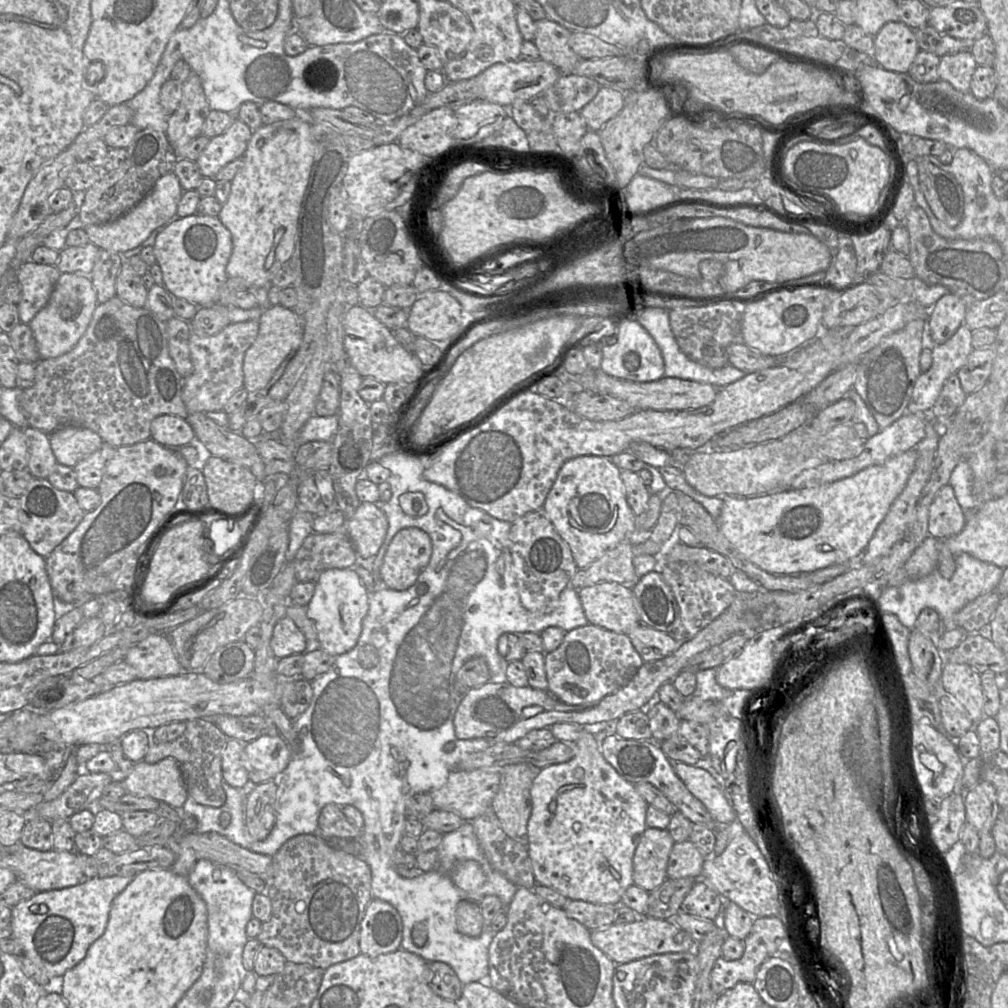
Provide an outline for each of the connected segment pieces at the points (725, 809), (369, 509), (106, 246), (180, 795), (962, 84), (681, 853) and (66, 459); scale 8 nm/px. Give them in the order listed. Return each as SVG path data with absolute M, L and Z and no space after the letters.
M683 762L674 763L674 770L687 789L707 808L720 824L736 820L736 812L726 798L721 785L706 769Z
M360 503L344 526L344 531L358 554L358 560L374 557L378 553L385 540L388 525L380 503Z
M169 172L157 180L152 191L139 204L120 218L106 224L82 227L89 241L98 248L122 254L141 245L154 230L164 227L177 217L177 208L183 192L176 174Z
M165 758L155 764L144 760L135 763L121 782L130 794L151 797L161 803L181 809L188 797L180 766L173 758Z
M970 51L945 55L940 58L938 76L956 90L970 92L971 79L977 66Z
M690 841L675 842L669 855L667 878L700 878L705 857Z
M65 426L49 435L49 442L57 463L73 468L103 444L94 431L79 426Z

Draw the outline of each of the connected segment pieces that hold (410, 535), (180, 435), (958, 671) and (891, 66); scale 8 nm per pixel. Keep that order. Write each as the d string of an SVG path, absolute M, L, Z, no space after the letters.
M416 527L401 529L393 537L380 567L384 585L392 590L407 590L428 565L432 554L430 536Z
M171 414L156 417L151 423L151 437L157 443L170 448L189 445L195 433L187 419Z
M946 662L940 677L940 691L952 695L973 723L984 718L980 674L967 664Z
M900 21L888 22L873 38L875 63L887 71L908 73L920 51L914 30Z

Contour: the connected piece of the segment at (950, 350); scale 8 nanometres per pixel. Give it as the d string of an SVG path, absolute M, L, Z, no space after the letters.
M963 323L946 342L932 346L932 364L916 379L907 412L930 412L946 379L965 365L968 355L973 350L972 333Z

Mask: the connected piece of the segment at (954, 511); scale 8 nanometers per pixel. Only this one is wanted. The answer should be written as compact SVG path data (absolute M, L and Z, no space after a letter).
M948 484L936 494L929 507L928 535L948 539L960 533L966 524L965 511L958 504Z

